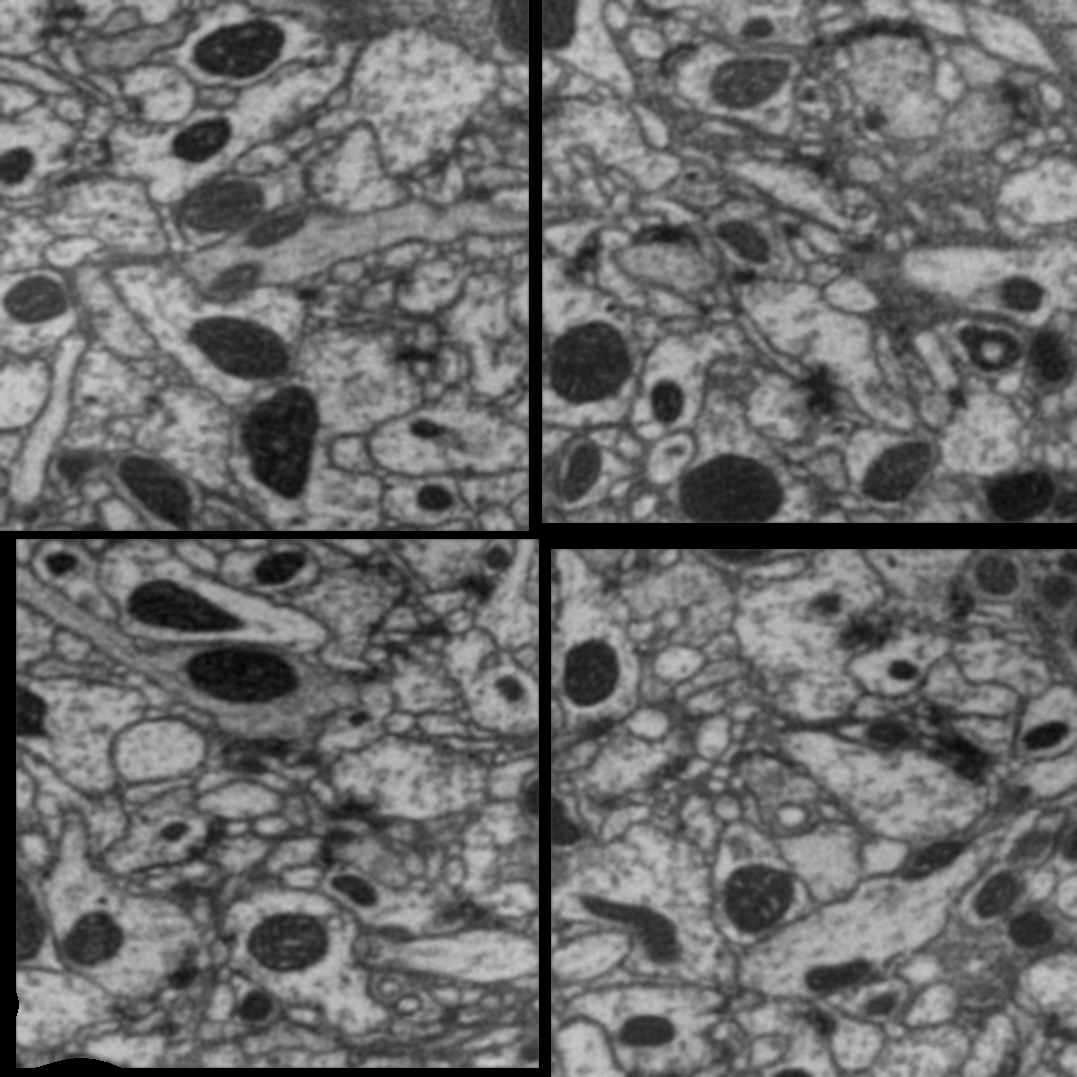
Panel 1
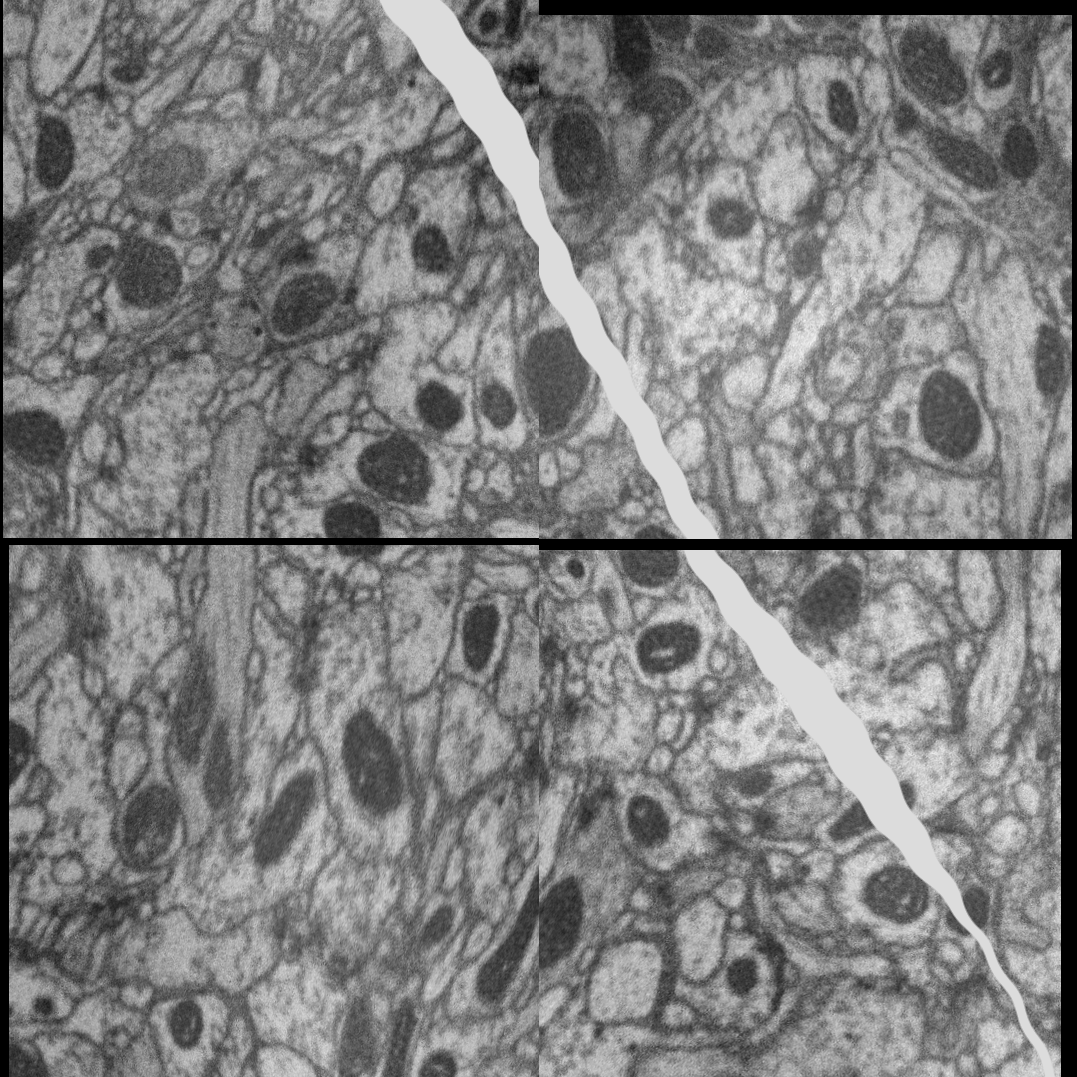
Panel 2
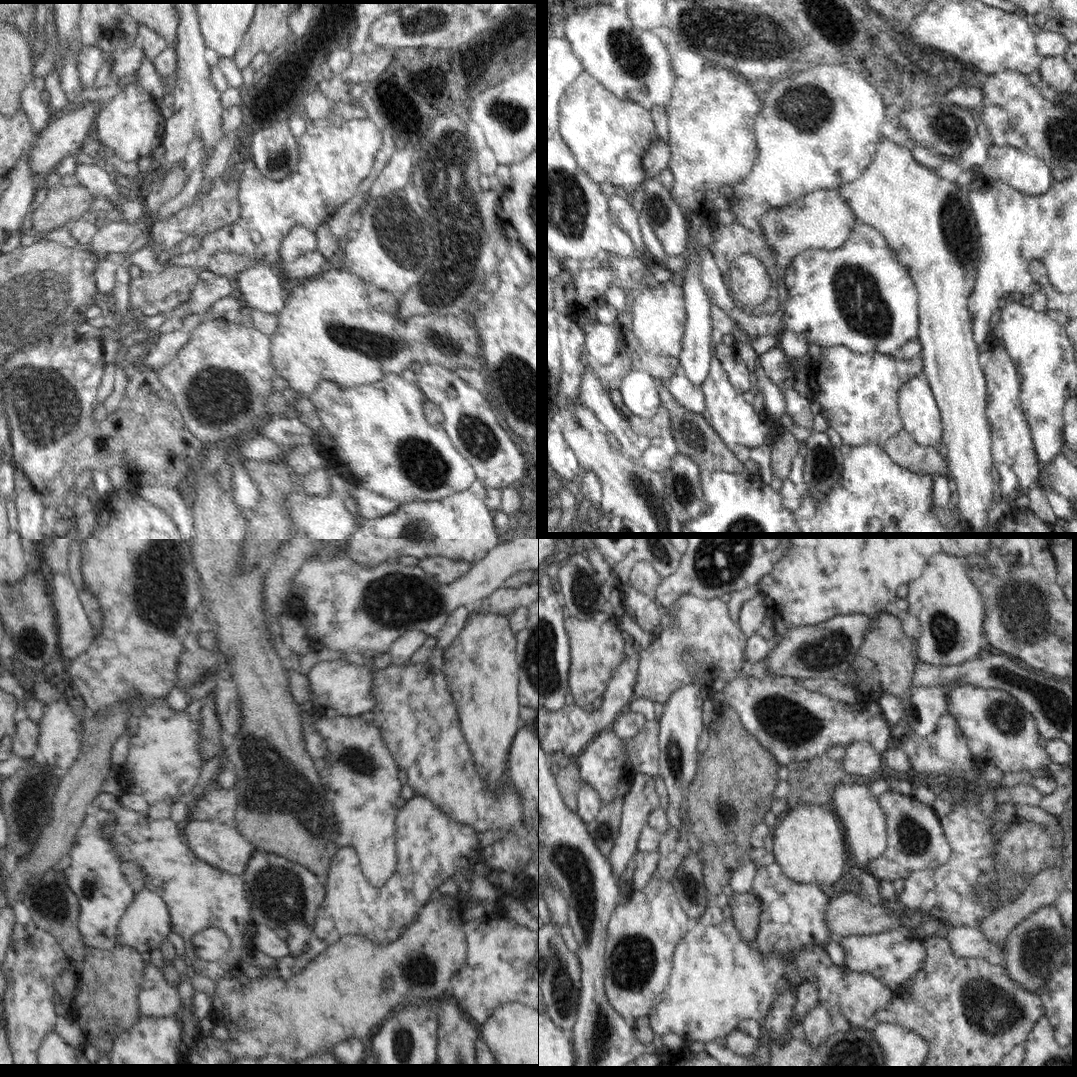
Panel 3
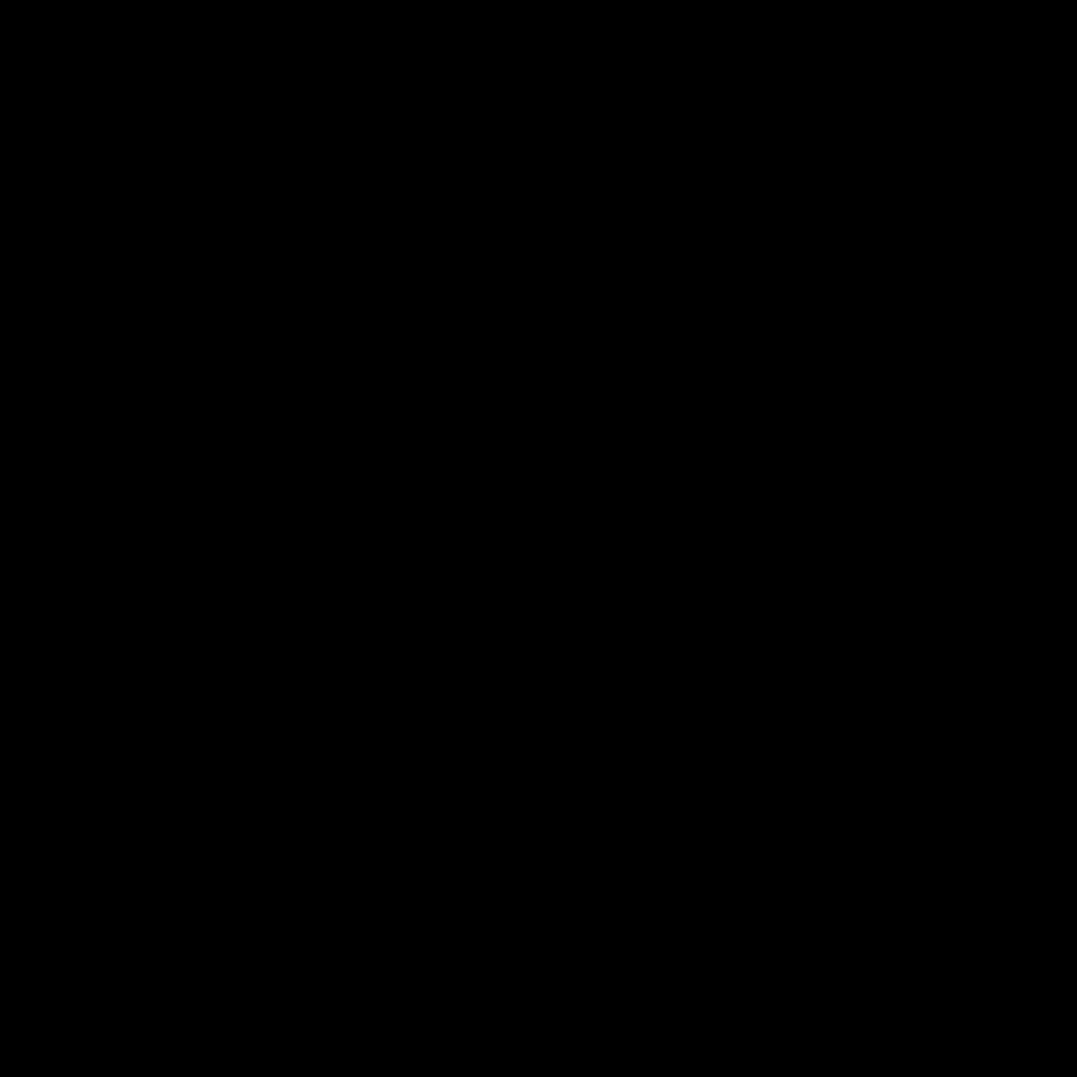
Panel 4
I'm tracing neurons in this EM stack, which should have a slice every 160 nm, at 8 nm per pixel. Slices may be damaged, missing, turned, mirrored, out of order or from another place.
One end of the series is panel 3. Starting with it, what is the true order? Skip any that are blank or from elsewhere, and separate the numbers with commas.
3, 2, 1

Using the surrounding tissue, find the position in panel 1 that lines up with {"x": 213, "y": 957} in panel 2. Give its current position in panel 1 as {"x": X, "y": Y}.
{"x": 109, "y": 312}

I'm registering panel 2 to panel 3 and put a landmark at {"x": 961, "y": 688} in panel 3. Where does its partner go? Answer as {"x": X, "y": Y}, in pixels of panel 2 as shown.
{"x": 865, "y": 860}

